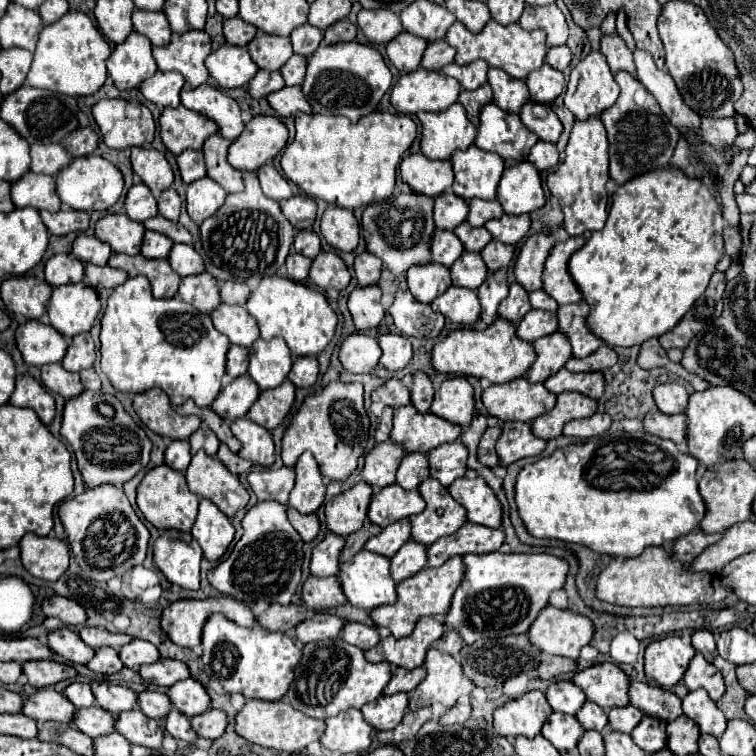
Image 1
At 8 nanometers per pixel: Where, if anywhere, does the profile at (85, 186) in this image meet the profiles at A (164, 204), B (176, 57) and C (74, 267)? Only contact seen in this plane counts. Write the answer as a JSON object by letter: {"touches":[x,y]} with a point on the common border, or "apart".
{"A":"apart","B":"apart","C":"apart"}

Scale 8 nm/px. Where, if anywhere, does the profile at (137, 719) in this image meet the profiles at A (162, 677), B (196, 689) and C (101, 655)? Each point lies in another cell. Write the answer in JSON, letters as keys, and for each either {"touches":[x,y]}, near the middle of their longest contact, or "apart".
{"A":"apart","B":"apart","C":"apart"}

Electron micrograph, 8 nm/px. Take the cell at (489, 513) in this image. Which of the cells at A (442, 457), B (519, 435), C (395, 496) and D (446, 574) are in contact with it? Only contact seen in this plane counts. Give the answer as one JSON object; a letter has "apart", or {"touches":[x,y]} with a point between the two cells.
{"A":{"touches":[455,480]},"B":"apart","C":"apart","D":"apart"}

